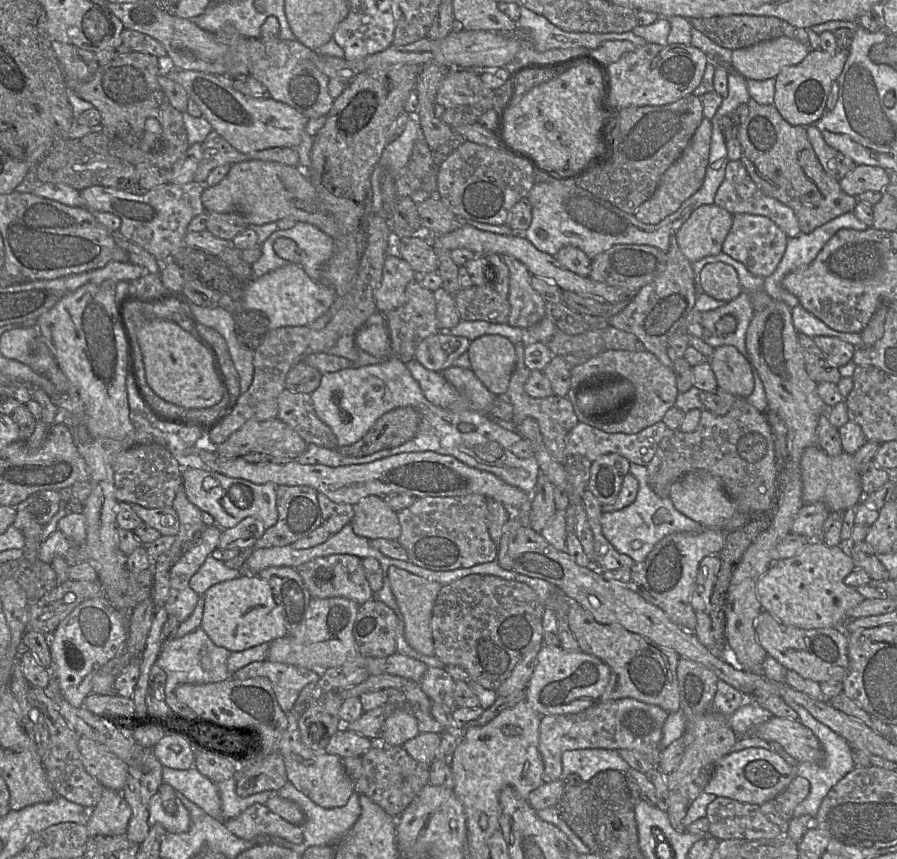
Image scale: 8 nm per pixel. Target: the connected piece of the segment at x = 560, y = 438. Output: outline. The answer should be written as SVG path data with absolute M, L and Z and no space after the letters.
M520 343L515 345L515 350L518 355L516 355L516 364L506 392L513 406L513 417L511 423L517 426L525 418L529 417L534 419L539 426L543 442L547 447L549 454L554 460L564 464L566 460L566 437L578 423L572 404L567 397L552 395L545 398L533 398L529 396L524 390L525 382L531 372L531 370L526 366L524 360L525 344Z

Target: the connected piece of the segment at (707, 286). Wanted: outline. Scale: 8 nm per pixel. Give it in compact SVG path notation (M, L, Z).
M723 262L707 264L699 274L699 291L725 302L732 301L742 293L737 271Z

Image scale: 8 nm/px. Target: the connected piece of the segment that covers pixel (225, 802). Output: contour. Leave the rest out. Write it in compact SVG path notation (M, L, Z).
M233 776L216 784L221 799L222 820L237 817L253 804L265 805L273 794L277 794L276 791L263 791L247 797L240 797L236 793L236 783L237 779Z

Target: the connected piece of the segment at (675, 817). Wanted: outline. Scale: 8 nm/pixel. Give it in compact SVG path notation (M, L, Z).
M680 657L677 665L677 681L680 697L680 709L685 717L685 730L681 737L684 755L673 772L665 776L668 794L668 817L678 832L687 831L682 820L693 801L704 792L712 778L717 763L732 751L738 737L731 728L728 717L713 709L713 699L719 678L702 664Z

